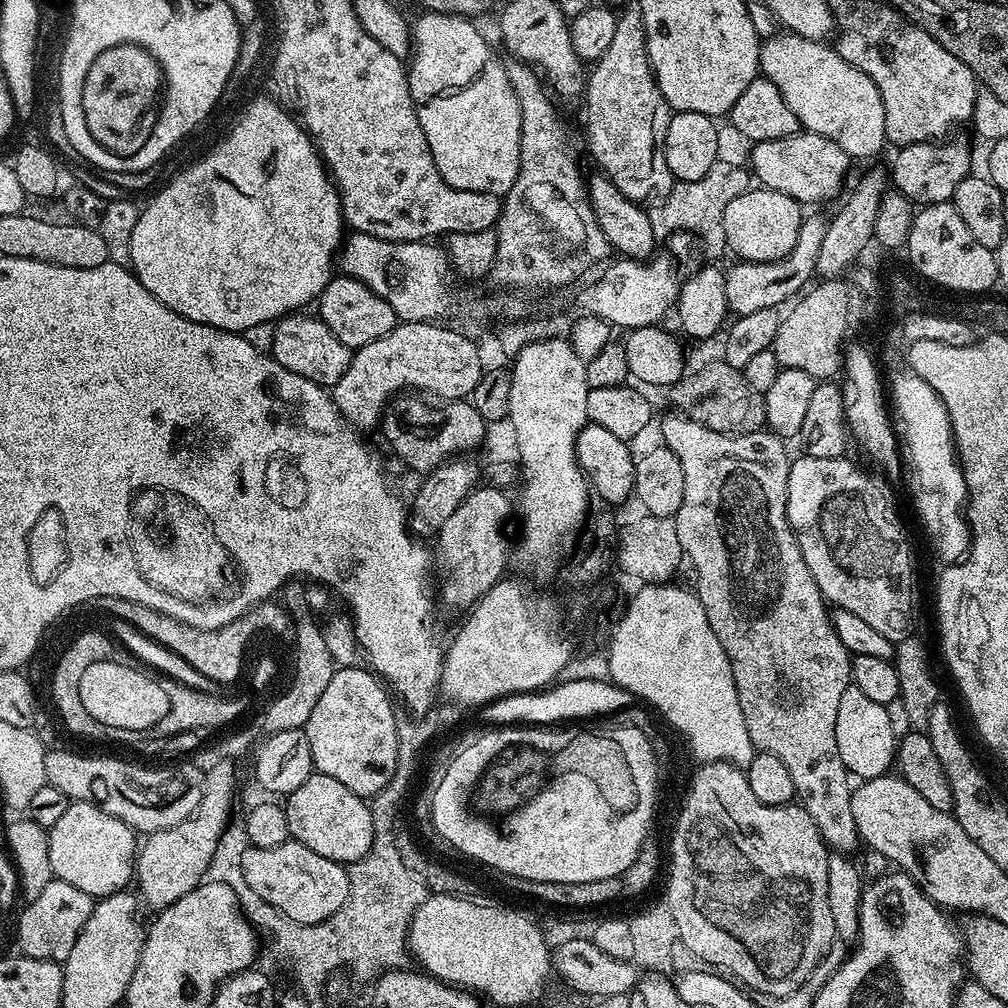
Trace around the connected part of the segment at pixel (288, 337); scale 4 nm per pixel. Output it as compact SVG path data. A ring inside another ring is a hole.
M303 311L293 312L275 321L272 332L272 348L270 354L286 370L294 370L294 374L302 374L310 382L319 384L321 388L331 389L346 374L352 361L353 349L347 348L326 326L319 315L304 316Z

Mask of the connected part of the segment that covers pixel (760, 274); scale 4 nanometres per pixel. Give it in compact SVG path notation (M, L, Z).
M805 215L800 222L798 242L794 250L790 250L790 254L783 260L774 262L740 260L732 269L729 267L724 274L729 313L741 316L751 314L753 310L780 308L787 305L809 283L807 280L816 276L818 250L822 250L822 238L826 238L827 229L828 220L825 217Z

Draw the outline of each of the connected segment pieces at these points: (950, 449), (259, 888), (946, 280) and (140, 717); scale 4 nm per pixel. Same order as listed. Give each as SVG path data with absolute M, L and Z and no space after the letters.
M915 374L898 376L891 380L888 390L888 401L893 428L901 449L901 461L904 479L908 482L908 490L912 504L920 516L922 528L935 556L947 566L959 563L968 553L971 544L971 528L967 519L967 495L964 472L955 455L955 441L952 439L952 424L949 414L936 391L924 379Z
M291 838L275 849L249 846L242 855L242 874L263 901L300 925L316 925L332 917L349 896L347 869Z
M925 204L913 215L906 253L912 263L911 271L921 281L929 280L940 288L949 288L956 294L984 294L987 288L997 287L1000 275L996 253L982 246L970 234L958 210L947 204Z
M119 659L94 662L82 673L79 693L86 712L102 725L127 730L146 730L166 717L170 701L155 675L147 676L128 664L119 664Z

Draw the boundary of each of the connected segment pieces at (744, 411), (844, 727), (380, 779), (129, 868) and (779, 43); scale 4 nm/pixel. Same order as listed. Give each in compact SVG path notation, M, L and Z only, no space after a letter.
M716 358L716 360L710 361L709 364L702 365L697 372L691 372L689 371L681 376L679 380L671 385L672 404L676 407L673 409L679 415L688 416L694 422L727 436L741 436L742 434L759 432L765 427L763 395L753 390L750 382L746 382L741 369L724 363L723 359Z
M855 686L848 687L842 694L842 702L838 702L836 723L838 754L842 754L842 762L853 777L883 776L893 767L898 747L898 732L892 729L892 716L888 712L891 711L885 705L866 698L866 694L862 694L862 690Z
M337 667L330 678L330 684L314 706L308 723L302 729L310 742L315 771L330 778L338 778L342 786L350 786L350 790L354 790L354 794L359 796L373 798L379 794L390 782L395 766L398 765L398 715L392 709L391 699L393 700L393 697L389 689L367 667Z
M69 803L66 814L48 829L50 870L55 879L78 886L93 898L123 892L133 883L138 851L137 833L126 822L92 804Z
M795 34L772 36L760 46L760 72L778 86L803 131L838 142L850 158L864 160L886 148L886 110L878 86L863 70L843 60L835 47Z

